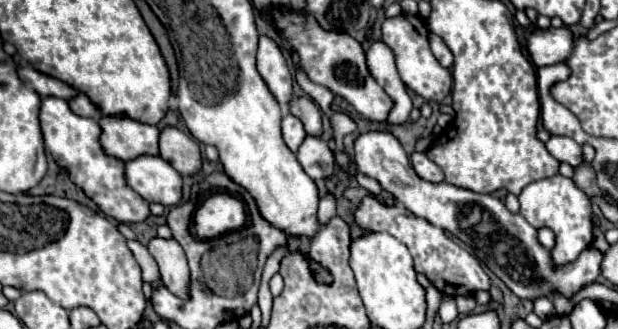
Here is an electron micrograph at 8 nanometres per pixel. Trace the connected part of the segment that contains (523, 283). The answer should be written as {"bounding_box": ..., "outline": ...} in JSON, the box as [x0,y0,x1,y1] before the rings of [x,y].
{"bounding_box":[353,131,601,301],"outline":[[[367,131],[363,135],[357,137],[355,141],[355,151],[353,151],[353,157],[355,157],[355,163],[357,163],[357,169],[373,179],[377,179],[381,183],[381,187],[389,193],[393,193],[413,215],[421,217],[421,219],[427,219],[429,223],[449,231],[451,235],[459,237],[465,245],[469,245],[475,253],[477,259],[481,259],[517,297],[521,299],[529,299],[529,301],[535,301],[539,297],[547,297],[551,299],[553,293],[559,293],[567,299],[571,299],[577,291],[581,291],[585,285],[589,283],[595,283],[601,269],[601,253],[595,249],[595,247],[587,247],[581,251],[581,255],[567,263],[567,265],[553,265],[553,259],[551,259],[551,251],[545,249],[539,241],[537,241],[537,229],[531,227],[519,213],[511,213],[497,197],[493,195],[481,195],[481,193],[475,193],[475,191],[469,191],[469,189],[461,189],[461,187],[455,187],[455,185],[449,185],[449,183],[429,183],[429,181],[423,181],[421,177],[417,177],[417,173],[413,171],[413,167],[409,165],[409,157],[407,153],[403,151],[401,143],[391,135],[391,133],[385,133],[385,131]]]}

